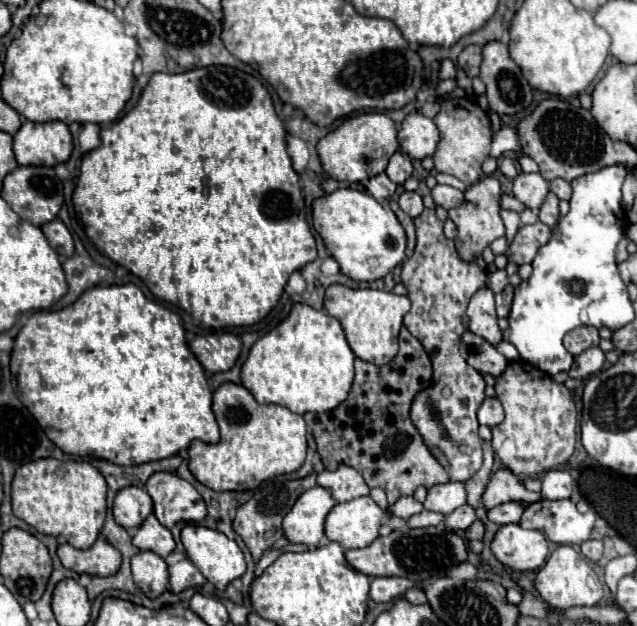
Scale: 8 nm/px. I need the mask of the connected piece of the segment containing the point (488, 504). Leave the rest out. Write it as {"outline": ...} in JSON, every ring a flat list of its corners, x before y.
{"outline":[[498,469,490,477,490,481,482,493,482,503,486,509,492,509,492,507,496,507,500,503,508,503,508,501,522,501,524,505,528,505,528,503,534,503,536,499,540,499,540,493,526,491,522,487,520,479,508,469]]}

